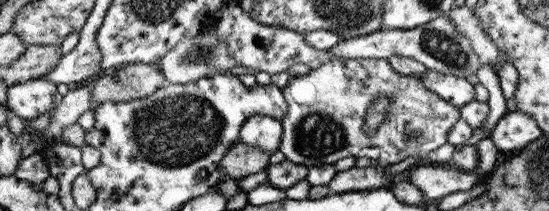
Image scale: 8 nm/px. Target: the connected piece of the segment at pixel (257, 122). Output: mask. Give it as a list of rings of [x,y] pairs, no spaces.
[[[249,116],[239,128],[239,140],[244,144],[269,152],[276,152],[282,134],[280,121],[267,116]]]

